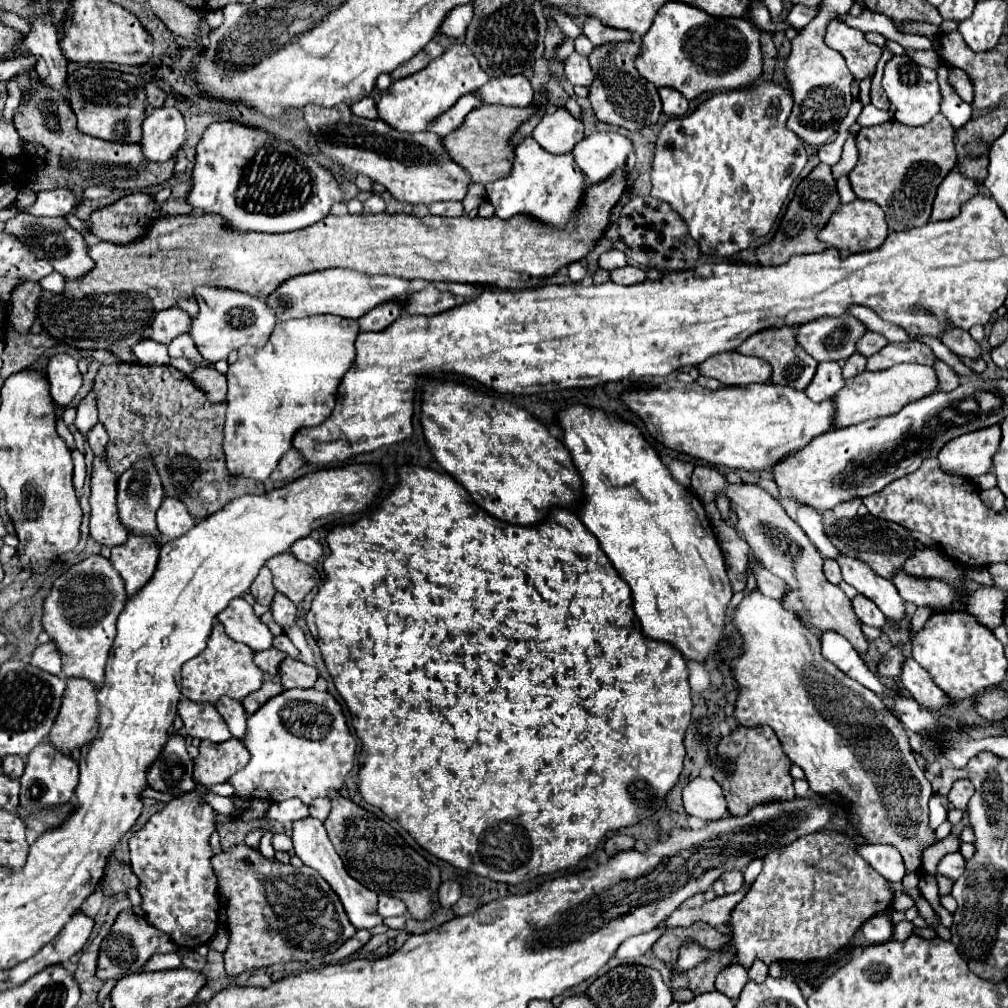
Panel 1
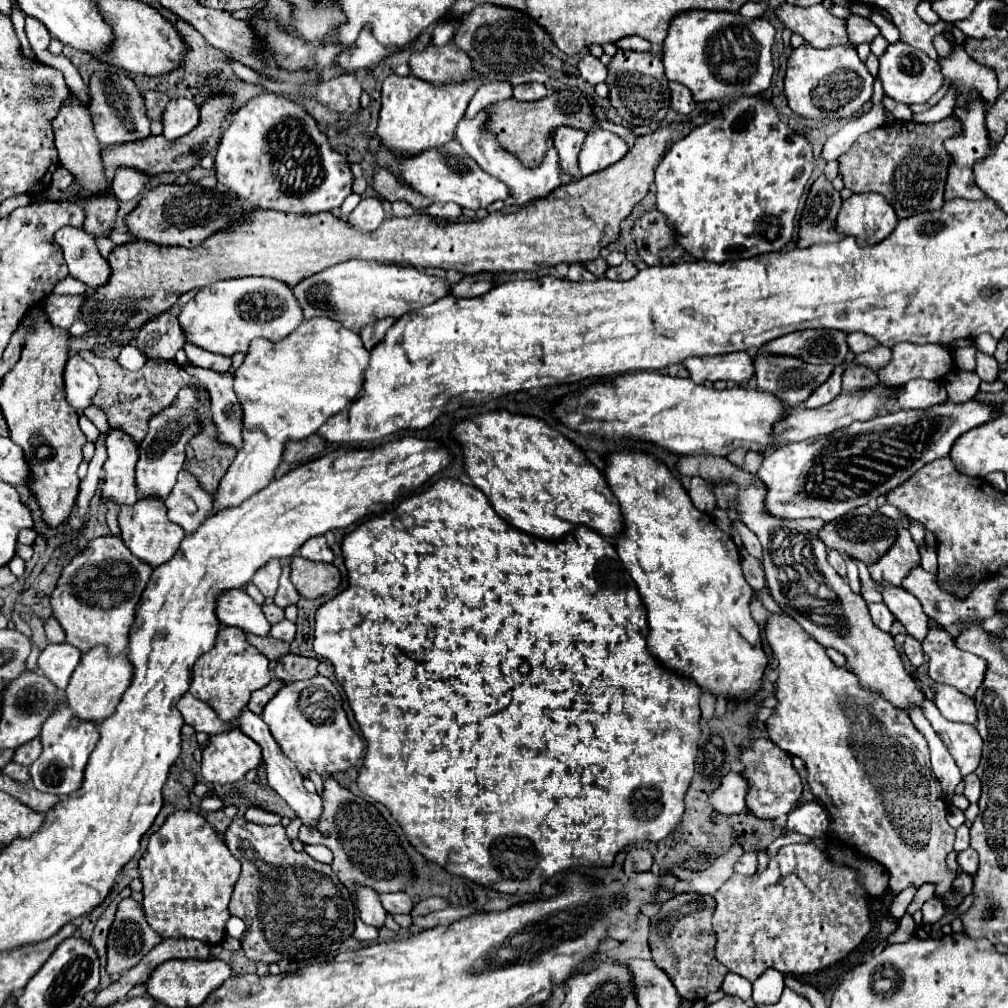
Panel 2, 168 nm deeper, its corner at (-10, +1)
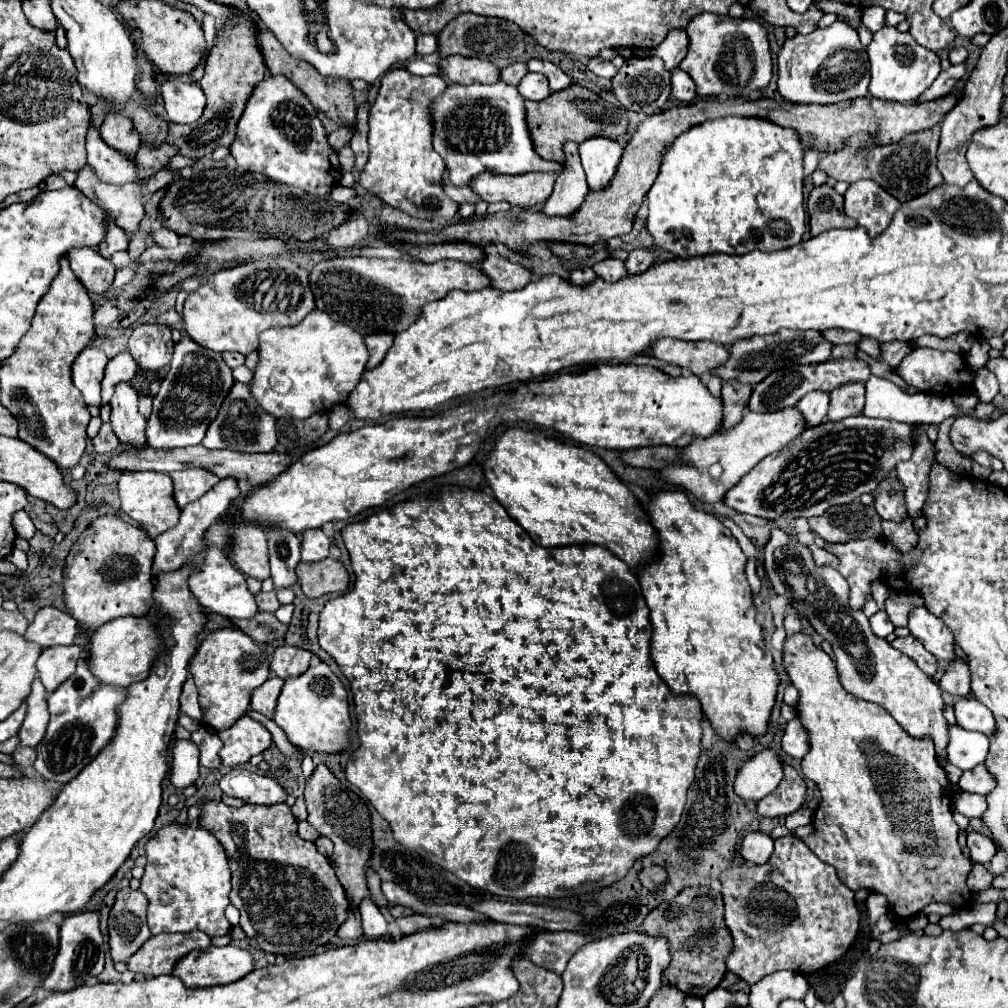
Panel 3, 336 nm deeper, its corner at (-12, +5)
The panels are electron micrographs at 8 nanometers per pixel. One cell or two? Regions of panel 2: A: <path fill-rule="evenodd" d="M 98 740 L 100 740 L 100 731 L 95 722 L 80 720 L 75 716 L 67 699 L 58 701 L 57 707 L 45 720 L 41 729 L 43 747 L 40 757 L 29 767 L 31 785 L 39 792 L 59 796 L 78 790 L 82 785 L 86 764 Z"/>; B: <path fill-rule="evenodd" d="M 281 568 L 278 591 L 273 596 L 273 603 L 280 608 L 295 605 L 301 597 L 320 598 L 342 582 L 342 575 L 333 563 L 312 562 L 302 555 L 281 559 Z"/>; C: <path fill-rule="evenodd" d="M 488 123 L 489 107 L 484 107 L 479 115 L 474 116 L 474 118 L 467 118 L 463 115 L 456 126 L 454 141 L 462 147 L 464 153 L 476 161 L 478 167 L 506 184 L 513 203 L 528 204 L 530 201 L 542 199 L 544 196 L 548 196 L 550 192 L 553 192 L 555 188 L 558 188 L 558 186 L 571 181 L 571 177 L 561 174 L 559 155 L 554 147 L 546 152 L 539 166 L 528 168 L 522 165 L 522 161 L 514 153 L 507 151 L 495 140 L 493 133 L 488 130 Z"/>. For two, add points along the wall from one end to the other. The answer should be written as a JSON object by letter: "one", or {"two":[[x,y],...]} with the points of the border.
{"A":"one","B":{"two":[[292,557],[289,566],[289,580],[300,597]]},"C":"one"}

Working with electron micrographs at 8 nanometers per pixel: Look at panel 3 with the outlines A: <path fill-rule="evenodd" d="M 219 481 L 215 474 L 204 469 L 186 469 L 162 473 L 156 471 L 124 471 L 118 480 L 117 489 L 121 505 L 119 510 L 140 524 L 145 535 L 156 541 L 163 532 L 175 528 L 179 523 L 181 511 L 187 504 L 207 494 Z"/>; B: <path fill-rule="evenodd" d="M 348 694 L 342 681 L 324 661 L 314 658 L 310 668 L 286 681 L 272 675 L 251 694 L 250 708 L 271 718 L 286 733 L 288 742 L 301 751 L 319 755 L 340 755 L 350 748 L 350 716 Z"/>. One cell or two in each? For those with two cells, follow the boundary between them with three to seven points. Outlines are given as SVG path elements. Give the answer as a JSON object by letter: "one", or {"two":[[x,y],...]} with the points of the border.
{"A":{"two":[[169,473],[168,475],[172,483],[172,498],[181,510]]},"B":{"two":[[284,681],[281,685],[271,718]]}}

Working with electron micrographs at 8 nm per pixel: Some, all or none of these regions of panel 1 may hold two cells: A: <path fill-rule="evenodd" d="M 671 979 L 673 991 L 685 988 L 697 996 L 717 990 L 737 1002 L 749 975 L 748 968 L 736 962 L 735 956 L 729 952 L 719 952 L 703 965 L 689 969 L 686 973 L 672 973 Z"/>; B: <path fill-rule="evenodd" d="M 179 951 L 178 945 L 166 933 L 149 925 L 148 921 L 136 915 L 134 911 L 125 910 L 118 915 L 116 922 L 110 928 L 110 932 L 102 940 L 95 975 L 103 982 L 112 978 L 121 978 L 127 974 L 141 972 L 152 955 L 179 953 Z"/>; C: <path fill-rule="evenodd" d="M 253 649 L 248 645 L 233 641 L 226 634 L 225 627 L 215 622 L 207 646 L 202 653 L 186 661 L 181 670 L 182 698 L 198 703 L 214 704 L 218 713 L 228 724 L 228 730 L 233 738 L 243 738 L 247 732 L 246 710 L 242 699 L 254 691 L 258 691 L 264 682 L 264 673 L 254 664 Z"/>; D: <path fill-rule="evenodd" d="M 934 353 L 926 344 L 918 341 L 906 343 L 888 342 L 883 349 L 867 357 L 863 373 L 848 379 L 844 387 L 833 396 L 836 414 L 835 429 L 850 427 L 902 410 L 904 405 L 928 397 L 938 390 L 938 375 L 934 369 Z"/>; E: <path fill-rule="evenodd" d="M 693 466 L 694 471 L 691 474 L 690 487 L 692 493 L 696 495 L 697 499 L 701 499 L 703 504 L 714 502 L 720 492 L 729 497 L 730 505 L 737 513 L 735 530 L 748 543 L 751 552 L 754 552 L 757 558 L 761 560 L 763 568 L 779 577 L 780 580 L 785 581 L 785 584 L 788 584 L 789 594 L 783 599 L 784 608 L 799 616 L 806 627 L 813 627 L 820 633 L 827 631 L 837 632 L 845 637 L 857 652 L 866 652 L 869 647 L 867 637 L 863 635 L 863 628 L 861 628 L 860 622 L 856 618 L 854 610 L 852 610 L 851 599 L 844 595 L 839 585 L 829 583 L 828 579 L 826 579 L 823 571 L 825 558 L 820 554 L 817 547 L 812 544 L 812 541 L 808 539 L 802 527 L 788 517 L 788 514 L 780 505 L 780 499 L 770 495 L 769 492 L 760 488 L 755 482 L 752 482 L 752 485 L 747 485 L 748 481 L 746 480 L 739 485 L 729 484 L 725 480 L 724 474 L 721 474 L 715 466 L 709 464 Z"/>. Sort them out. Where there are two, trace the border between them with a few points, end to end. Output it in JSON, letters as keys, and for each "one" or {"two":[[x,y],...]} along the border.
{"A":{"two":[[735,962],[728,964],[715,977],[715,989]]},"B":"one","C":{"two":[[240,702],[235,698],[223,695],[214,704]]},"D":{"two":[[932,365],[919,362],[902,362],[877,371],[865,370]]},"E":"one"}

